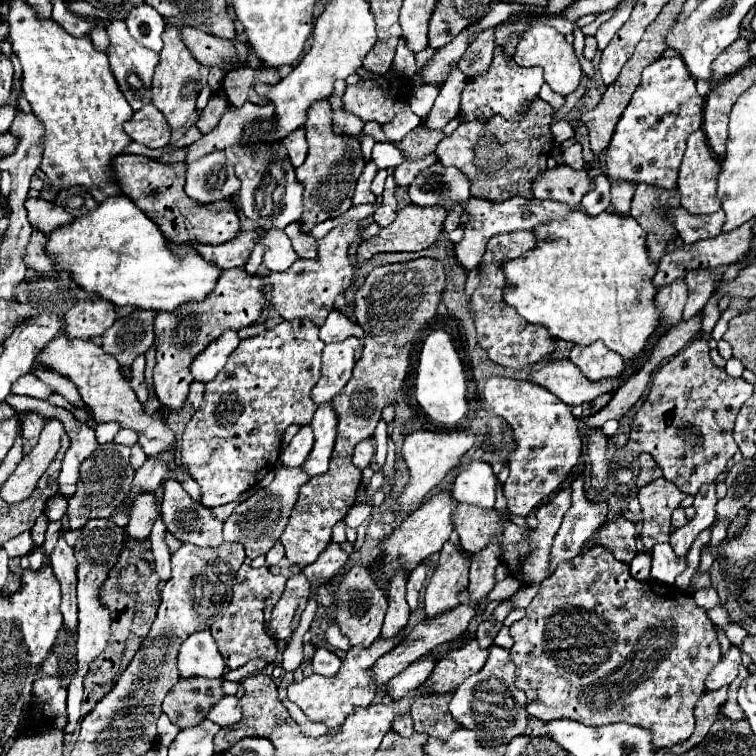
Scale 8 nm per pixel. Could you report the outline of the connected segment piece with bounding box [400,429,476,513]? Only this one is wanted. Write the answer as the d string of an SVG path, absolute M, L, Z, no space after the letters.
M414 431L410 435L406 435L404 443L402 443L402 459L406 461L408 469L410 469L410 481L406 485L406 491L400 499L400 507L404 509L404 513L412 513L414 509L420 507L420 503L424 501L424 497L438 485L442 483L442 479L454 471L460 465L460 459L476 445L476 435L472 431Z

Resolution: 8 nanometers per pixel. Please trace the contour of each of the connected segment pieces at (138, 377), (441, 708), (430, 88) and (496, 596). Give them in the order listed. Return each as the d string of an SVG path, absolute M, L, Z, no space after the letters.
M140 355L134 363L132 363L132 389L138 395L140 403L146 403L148 399L148 389L144 383L144 355Z
M452 693L418 697L410 711L416 733L427 733L432 737L448 739L450 733L458 729L458 723L454 723L448 711L450 699L452 699Z
M422 85L418 91L414 91L412 101L408 101L410 107L412 107L412 111L414 111L422 121L428 117L430 109L432 109L432 105L434 105L436 95L438 95L438 87L436 87L436 85Z
M506 577L504 581L500 581L500 583L494 585L494 589L492 589L490 595L486 597L486 601L506 601L506 599L510 599L518 589L520 589L520 583L516 583L514 579Z

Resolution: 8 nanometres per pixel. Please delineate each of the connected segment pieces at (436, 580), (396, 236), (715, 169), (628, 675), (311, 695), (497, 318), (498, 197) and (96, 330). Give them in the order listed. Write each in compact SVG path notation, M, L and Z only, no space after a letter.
M446 541L440 551L438 569L426 587L424 595L426 617L450 611L460 603L458 593L468 589L468 569L470 559L460 551L458 545Z
M406 205L404 209L400 209L396 213L396 219L380 229L380 233L376 237L372 237L370 241L362 241L356 253L358 261L366 261L370 257L374 257L376 253L394 253L394 251L422 251L428 249L438 235L444 229L444 219L448 217L448 211L444 211L444 207L420 207L420 205Z
M702 129L690 133L688 141L686 141L686 153L680 165L680 173L678 173L678 189L682 193L680 205L684 209L688 209L692 215L708 215L720 209L720 199L716 195L716 181L720 175L720 161L716 157L712 157L712 151L706 143L706 135Z
M592 547L588 553L578 555L572 561L560 563L558 569L546 577L540 583L540 591L532 599L528 613L524 619L516 621L510 627L514 647L510 649L510 657L516 663L516 687L522 689L528 697L526 711L542 721L552 719L572 719L584 725L606 725L606 723L632 723L646 727L654 733L654 745L656 747L672 747L676 743L686 741L694 731L694 707L696 699L706 691L704 681L714 669L714 665L720 661L720 643L716 639L716 631L712 621L706 617L706 611L700 609L690 593L678 591L674 587L664 587L664 583L656 583L654 579L648 581L636 581L630 575L630 569L626 563L620 563L612 551L604 551L604 547Z
M402 633L394 639L376 639L376 643L372 643L370 647L352 647L346 655L346 659L342 661L340 673L336 677L320 677L320 675L310 675L306 677L302 683L292 683L288 687L288 699L292 703L296 703L304 715L316 723L324 723L330 731L336 731L338 727L342 727L344 719L356 709L356 707L368 707L372 705L372 699L376 697L376 681L372 679L372 667L374 663L386 655L388 651L392 651L400 641L402 641Z
M512 231L512 233L498 233L488 241L486 253L482 257L482 263L478 267L480 271L480 285L474 291L472 297L472 307L476 311L476 333L478 333L478 343L488 351L488 357L504 367L510 367L514 371L522 371L538 361L542 361L546 355L554 353L556 343L554 337L546 333L544 327L528 323L524 317L514 311L514 307L508 307L502 299L504 287L508 287L506 275L502 271L502 263L508 259L518 259L522 253L530 251L536 247L536 237L534 231Z
M582 75L580 84L572 95L564 97L564 105L560 109L552 109L542 99L534 99L528 113L524 113L522 121L510 123L500 115L494 115L488 121L470 121L462 123L450 137L444 137L438 147L436 155L444 167L452 165L458 171L466 175L466 179L472 183L470 193L480 199L488 201L506 201L510 197L534 197L532 195L532 183L534 179L546 171L546 159L550 157L550 151L554 147L554 137L550 131L550 125L554 121L566 119L570 111L578 105L580 97L586 91L588 76Z
M106 299L78 301L64 315L64 331L70 337L90 339L102 335L116 321L116 307Z

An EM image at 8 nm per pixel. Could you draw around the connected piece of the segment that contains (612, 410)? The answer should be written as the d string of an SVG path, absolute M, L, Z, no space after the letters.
M694 315L688 321L680 321L676 327L672 327L654 347L650 359L644 363L644 367L630 377L610 399L610 403L598 411L596 415L588 419L578 419L570 413L570 407L562 403L554 393L550 393L546 387L540 387L530 381L516 381L516 379L504 379L504 377L490 377L486 381L484 397L488 405L506 419L506 423L514 431L516 439L516 451L510 457L510 477L504 483L504 497L506 497L506 511L500 513L502 519L510 519L512 515L528 515L532 509L540 507L552 493L558 491L560 483L568 477L568 473L576 467L582 447L580 427L602 427L608 419L620 421L644 395L650 375L654 369L666 361L668 357L676 355L680 349L684 349L692 337L702 329L702 315Z

